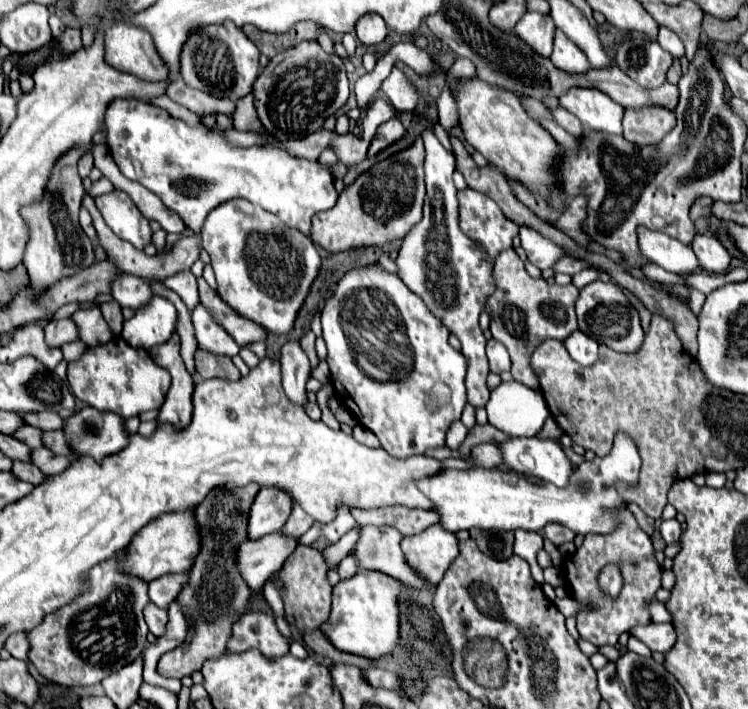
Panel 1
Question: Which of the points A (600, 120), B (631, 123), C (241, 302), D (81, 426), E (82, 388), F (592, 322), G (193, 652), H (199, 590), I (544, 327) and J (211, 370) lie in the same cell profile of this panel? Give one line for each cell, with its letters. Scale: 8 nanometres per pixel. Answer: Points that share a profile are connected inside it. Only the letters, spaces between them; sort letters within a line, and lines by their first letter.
A
B
C
D
E
F
G H
I
J

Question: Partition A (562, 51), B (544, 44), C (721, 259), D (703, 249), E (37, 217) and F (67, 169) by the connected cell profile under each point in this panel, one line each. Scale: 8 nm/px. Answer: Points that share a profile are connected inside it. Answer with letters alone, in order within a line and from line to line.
A
B
C D
E F

